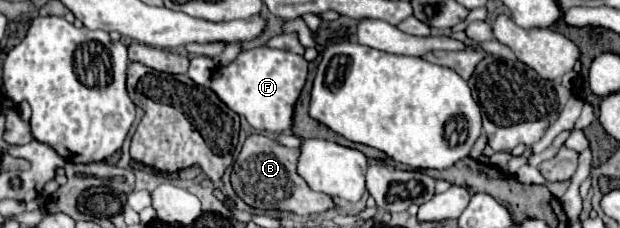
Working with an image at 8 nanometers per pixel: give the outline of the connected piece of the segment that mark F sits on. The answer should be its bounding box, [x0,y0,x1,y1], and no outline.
[211,47,307,133]

